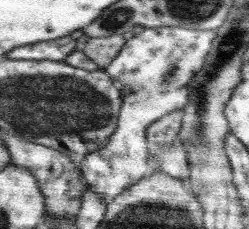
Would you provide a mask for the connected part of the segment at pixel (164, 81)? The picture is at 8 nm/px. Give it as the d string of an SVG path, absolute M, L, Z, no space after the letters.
M184 27L144 28L144 31L134 34L131 39L126 40L120 53L112 59L112 63L108 63L108 66L103 68L112 81L116 80L120 84L122 105L118 111L117 128L110 136L108 143L99 151L86 155L79 167L86 178L87 187L90 187L90 191L94 191L106 205L112 203L116 196L128 187L138 183L138 179L148 175L150 154L148 154L146 136L144 135L146 128L168 112L186 105L188 102L186 86L194 74L204 67L204 58L210 52L216 33L217 30L193 30Z

